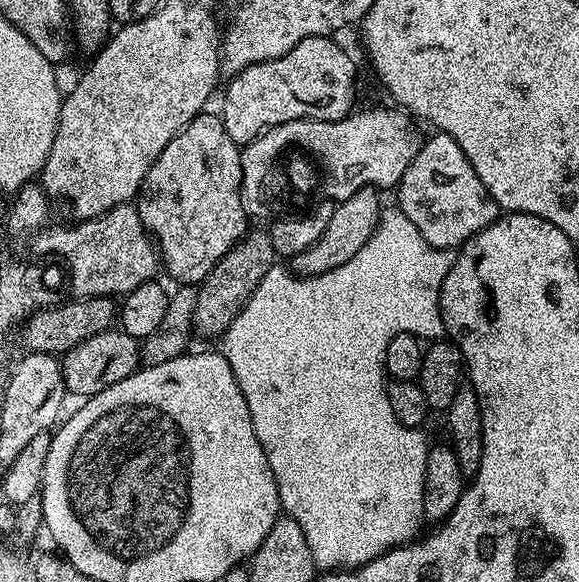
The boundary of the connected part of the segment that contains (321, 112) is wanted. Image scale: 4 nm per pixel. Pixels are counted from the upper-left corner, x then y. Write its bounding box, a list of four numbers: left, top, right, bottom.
[220,37,358,144]

